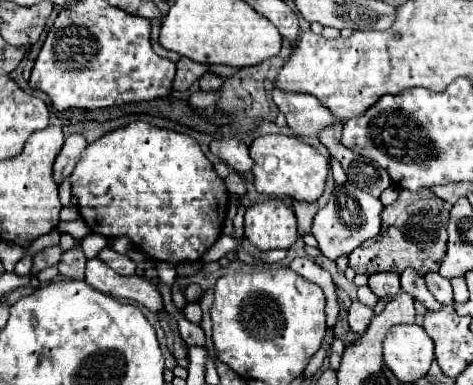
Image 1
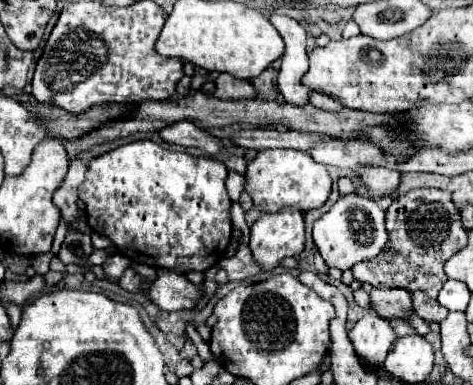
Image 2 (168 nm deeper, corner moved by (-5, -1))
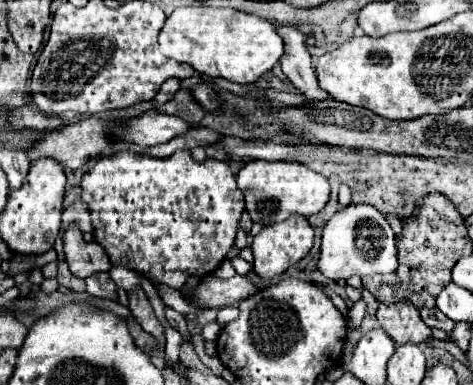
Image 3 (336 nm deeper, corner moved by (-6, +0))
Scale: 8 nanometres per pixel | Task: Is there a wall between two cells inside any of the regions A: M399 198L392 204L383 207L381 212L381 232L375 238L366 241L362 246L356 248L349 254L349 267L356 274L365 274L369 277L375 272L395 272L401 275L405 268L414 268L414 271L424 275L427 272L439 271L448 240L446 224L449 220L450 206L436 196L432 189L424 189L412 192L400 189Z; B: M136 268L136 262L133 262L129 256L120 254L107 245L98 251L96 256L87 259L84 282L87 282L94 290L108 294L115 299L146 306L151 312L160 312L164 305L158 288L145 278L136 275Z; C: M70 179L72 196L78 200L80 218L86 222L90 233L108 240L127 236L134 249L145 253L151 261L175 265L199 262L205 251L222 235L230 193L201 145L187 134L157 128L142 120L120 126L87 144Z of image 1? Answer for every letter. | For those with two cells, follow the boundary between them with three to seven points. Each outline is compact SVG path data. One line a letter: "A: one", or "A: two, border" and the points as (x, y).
A: one
B: two, border (94, 256), (104, 261), (121, 275), (135, 275)
C: one

